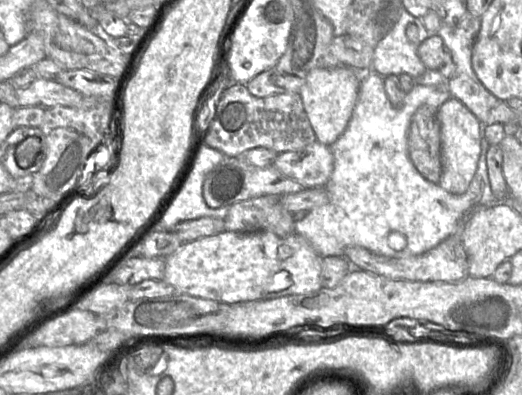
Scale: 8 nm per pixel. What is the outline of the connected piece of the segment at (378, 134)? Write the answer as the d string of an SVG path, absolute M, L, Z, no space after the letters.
M369 70L368 76L361 83L358 99L346 130L337 139L337 141L330 146L334 159L333 172L328 182L324 186L329 196L329 202L325 205L316 207L308 211L302 220L294 222L294 232L305 238L313 247L313 249L316 251L316 253L321 257L343 256L344 251L347 247L359 246L368 249L373 253L385 257L405 258L409 256L421 255L427 252L428 250L434 248L440 242L448 238L451 234L458 233L458 235L462 235L462 227L467 222L468 218L471 217L472 214L484 210L494 205L495 203L504 203L498 201L494 197L491 190L491 185L488 176L487 162L486 162L486 154L490 144L488 143L485 137L483 137L481 140L481 154L479 157L476 173L467 191L463 194L460 195L452 194L446 191L445 189L443 189L439 184L428 181L426 178L424 178L421 175L421 173L417 170L417 168L412 163L408 152L408 131L410 128L410 123L413 115L421 106L424 105L432 106L434 108L439 108L450 97L452 96L448 89L448 81L446 81L445 86L426 86L421 84L415 84L412 90L406 93L402 105L396 108L390 103L387 97L385 86L384 86L384 77L376 73L374 70Z

